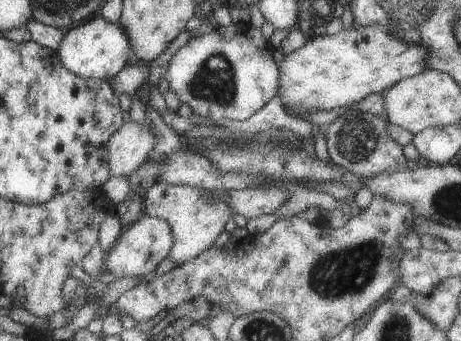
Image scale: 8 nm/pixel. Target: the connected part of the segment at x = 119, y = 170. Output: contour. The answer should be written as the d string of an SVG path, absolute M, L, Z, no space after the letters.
M132 120L126 121L111 136L108 149L108 163L111 175L126 177L147 159L150 150L154 147L155 135L143 123Z

